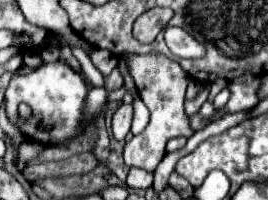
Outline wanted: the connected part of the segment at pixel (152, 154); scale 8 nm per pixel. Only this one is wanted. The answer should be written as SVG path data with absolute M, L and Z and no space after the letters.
M161 54L123 56L123 60L129 64L129 72L131 72L137 90L139 90L139 96L151 112L151 122L147 124L147 128L141 134L133 136L125 144L123 158L125 158L125 164L131 166L131 168L143 168L147 172L155 172L155 168L159 166L159 162L165 156L165 144L171 138L177 138L177 136L189 138L193 134L193 130L189 128L187 114L183 110L185 88L187 88L189 76L177 62L167 60Z

